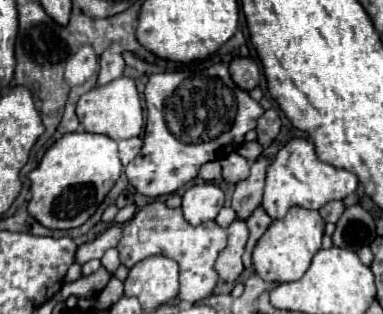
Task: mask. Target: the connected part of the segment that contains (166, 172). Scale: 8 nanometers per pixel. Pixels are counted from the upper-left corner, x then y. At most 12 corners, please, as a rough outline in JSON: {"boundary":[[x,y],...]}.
{"boundary":[[224,63],[150,75],[126,177],[178,191],[264,113]]}

